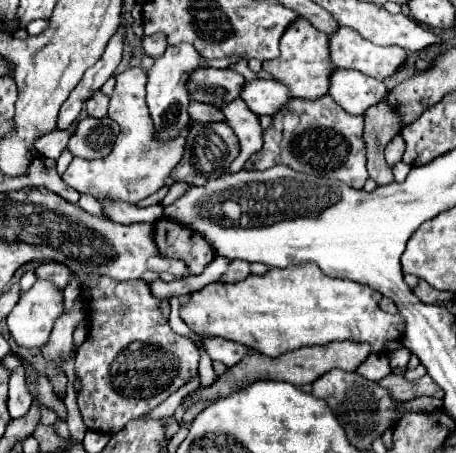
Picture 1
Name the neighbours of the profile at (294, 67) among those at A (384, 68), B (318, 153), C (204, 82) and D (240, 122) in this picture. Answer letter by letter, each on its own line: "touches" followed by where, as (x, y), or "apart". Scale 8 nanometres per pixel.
A: touches (329, 52)
B: touches (308, 98)
C: apart
D: apart

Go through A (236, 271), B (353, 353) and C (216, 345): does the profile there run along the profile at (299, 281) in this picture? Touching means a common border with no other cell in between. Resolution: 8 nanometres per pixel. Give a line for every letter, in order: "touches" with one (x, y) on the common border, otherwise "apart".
A: touches (235, 281)
B: touches (312, 345)
C: touches (227, 339)

